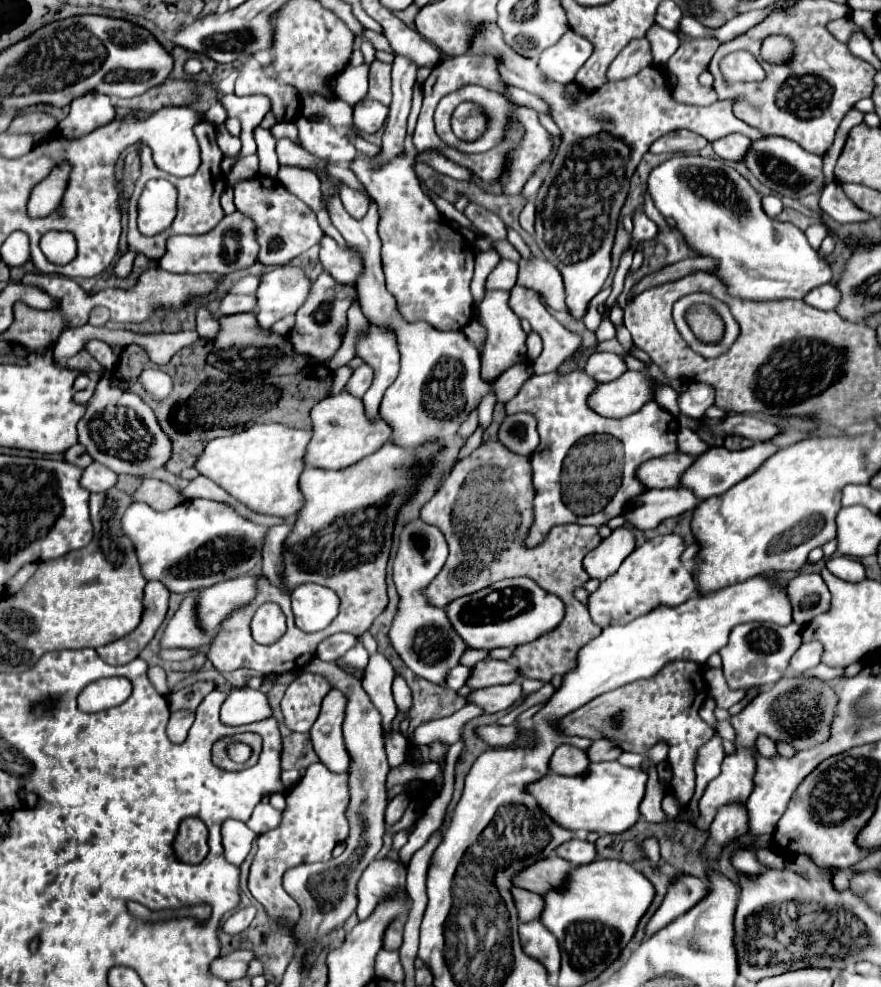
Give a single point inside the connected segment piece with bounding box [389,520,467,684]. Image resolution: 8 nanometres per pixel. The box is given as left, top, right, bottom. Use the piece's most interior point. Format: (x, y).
(421, 634)

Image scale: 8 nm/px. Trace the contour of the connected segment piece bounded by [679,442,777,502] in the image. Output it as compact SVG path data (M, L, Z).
M755 444L753 448L747 450L739 450L739 452L731 452L725 446L709 446L703 454L695 456L693 466L689 466L689 470L685 470L685 474L681 474L681 482L679 488L687 488L695 494L695 498L699 502L723 494L727 492L731 486L735 486L737 482L741 482L743 478L747 478L751 472L755 472L771 454L775 454L777 448L771 444Z

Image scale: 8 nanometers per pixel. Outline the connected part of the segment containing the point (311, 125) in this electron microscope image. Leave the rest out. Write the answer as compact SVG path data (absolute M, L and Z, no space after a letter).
M299 116L295 124L299 128L301 146L309 154L331 164L349 164L353 162L353 158L357 158L357 150L351 140L337 128L333 128L329 122L313 122L305 116Z

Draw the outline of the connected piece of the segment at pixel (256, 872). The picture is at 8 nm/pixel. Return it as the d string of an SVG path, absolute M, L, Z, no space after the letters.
M315 762L307 768L305 776L293 788L289 788L285 792L285 802L287 802L287 808L281 814L281 826L275 830L269 830L265 836L257 838L257 854L251 864L251 872L249 872L249 890L251 890L253 898L265 908L265 912L273 924L277 924L277 918L283 918L279 924L281 928L293 926L293 922L297 922L297 918L301 914L299 912L301 908L297 906L297 902L283 888L281 878L283 878L285 870L299 866L299 864L307 864L307 862L331 860L331 852L333 852L335 844L349 836L349 822L345 818L345 806L349 806L349 774L347 772L333 774L333 772L329 772L329 768L323 762Z

